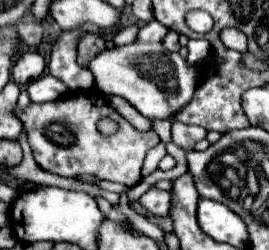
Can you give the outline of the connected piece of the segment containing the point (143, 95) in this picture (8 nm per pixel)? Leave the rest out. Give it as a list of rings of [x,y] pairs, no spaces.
[[[151,20],[145,26],[141,26],[135,42],[125,44],[125,46],[105,48],[105,52],[99,52],[97,56],[93,56],[93,60],[89,60],[89,64],[87,64],[87,68],[95,76],[95,86],[103,94],[107,94],[107,96],[121,96],[121,98],[125,98],[145,118],[173,118],[191,100],[193,88],[197,88],[197,80],[195,80],[197,70],[185,58],[181,58],[179,52],[165,50],[163,38],[165,38],[167,32],[169,30],[163,24],[159,24],[157,20]]]

